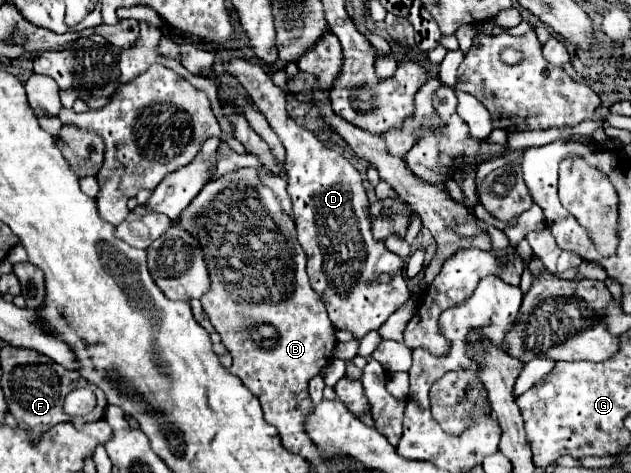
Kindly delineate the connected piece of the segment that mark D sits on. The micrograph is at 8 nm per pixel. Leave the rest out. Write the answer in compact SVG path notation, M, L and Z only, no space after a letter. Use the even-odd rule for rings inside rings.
M166 27L166 35L174 43L186 43L202 51L218 53L226 73L238 79L258 111L268 119L270 127L286 147L284 169L288 173L288 193L292 199L298 241L308 257L308 277L312 289L326 303L328 317L336 329L350 331L354 339L362 339L366 333L378 331L394 311L406 305L410 291L402 275L404 259L390 253L384 243L372 235L372 221L366 211L370 203L360 173L340 153L324 147L312 131L294 123L294 119L286 113L284 91L272 83L260 65L242 59L238 51L230 51L216 43L206 43L170 27ZM382 273L392 277L388 285L368 285Z

